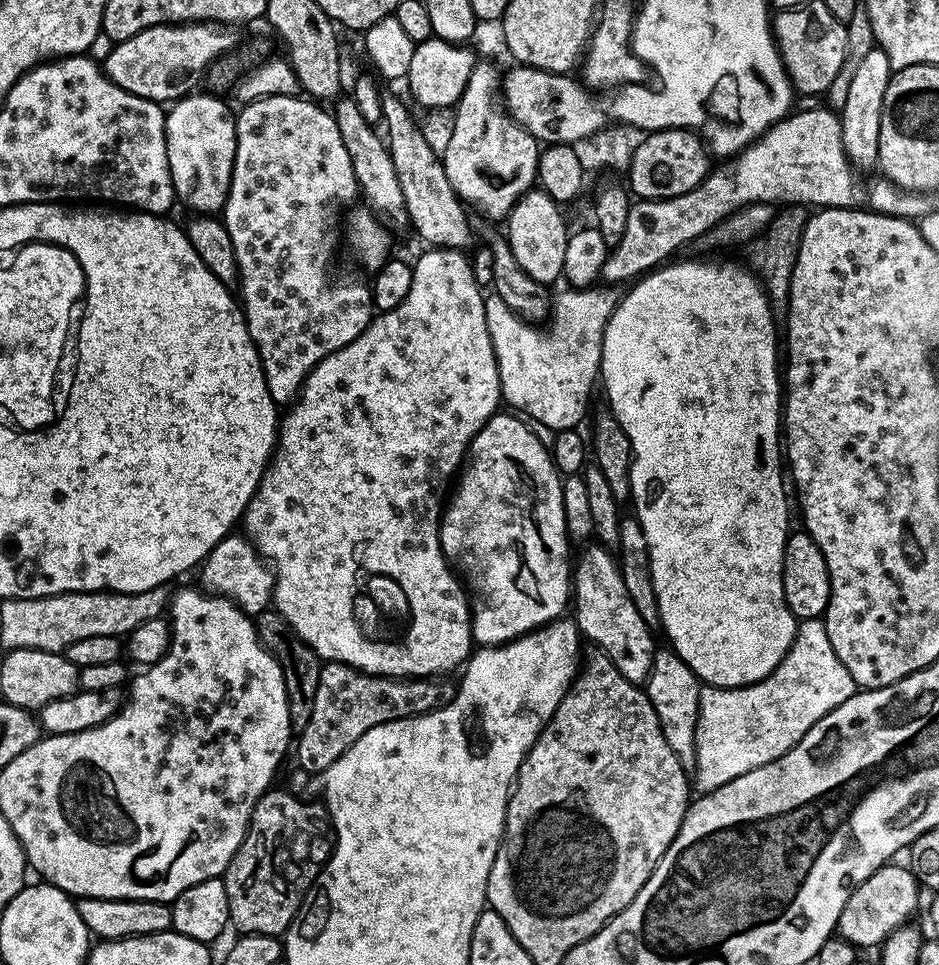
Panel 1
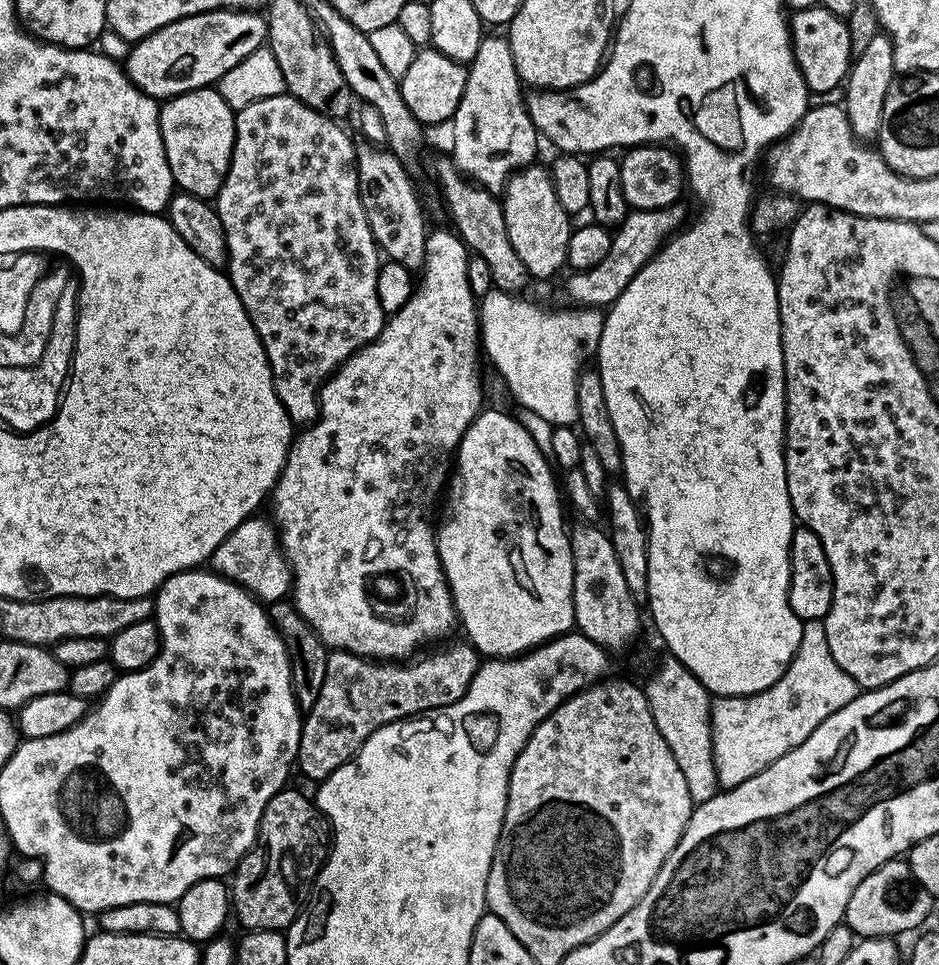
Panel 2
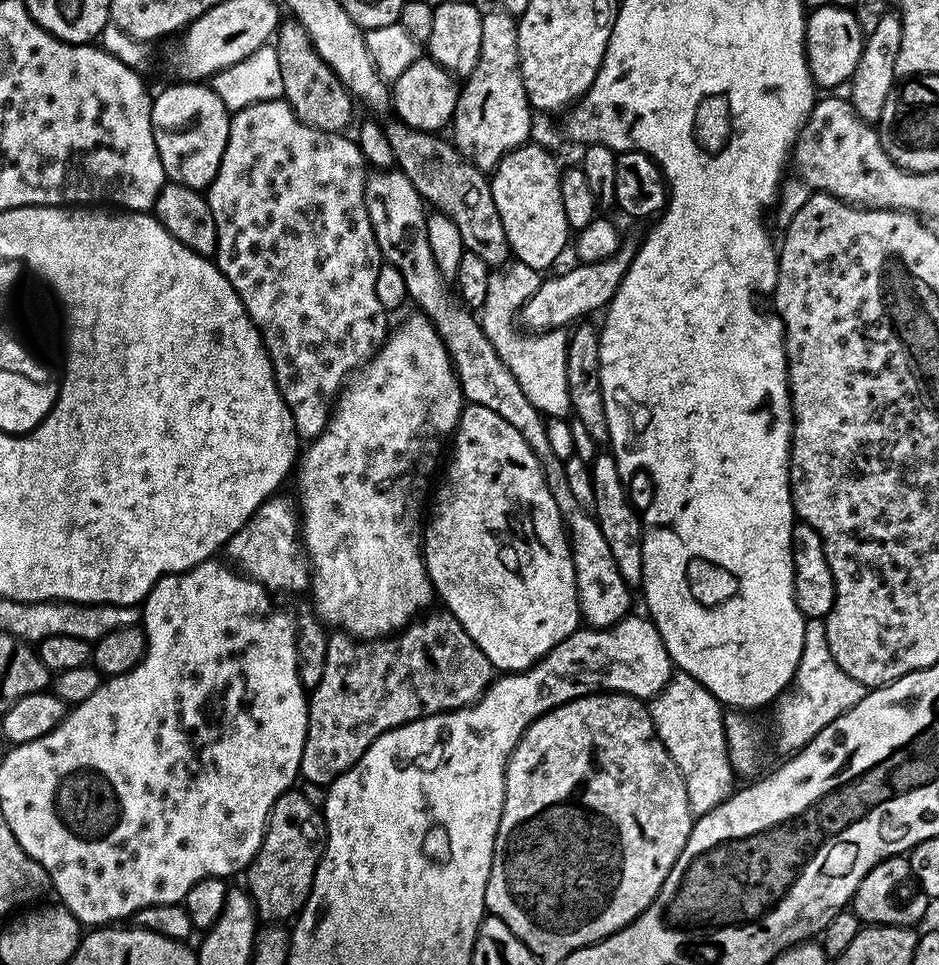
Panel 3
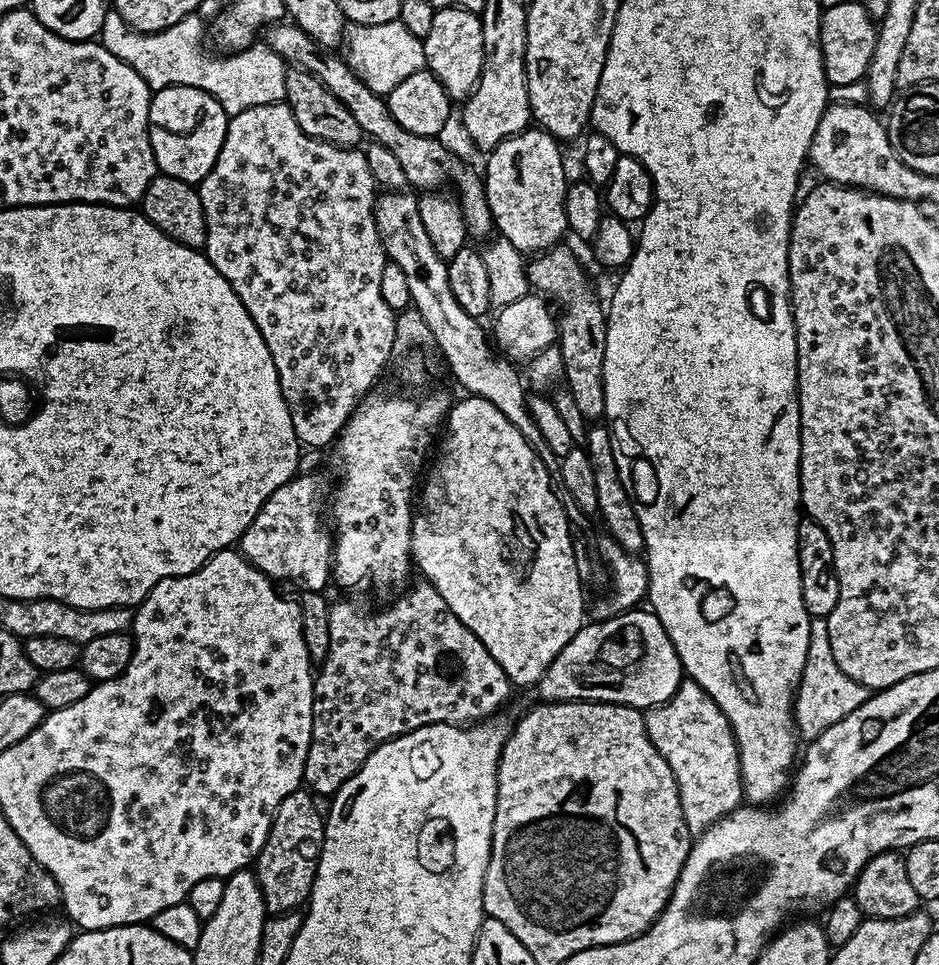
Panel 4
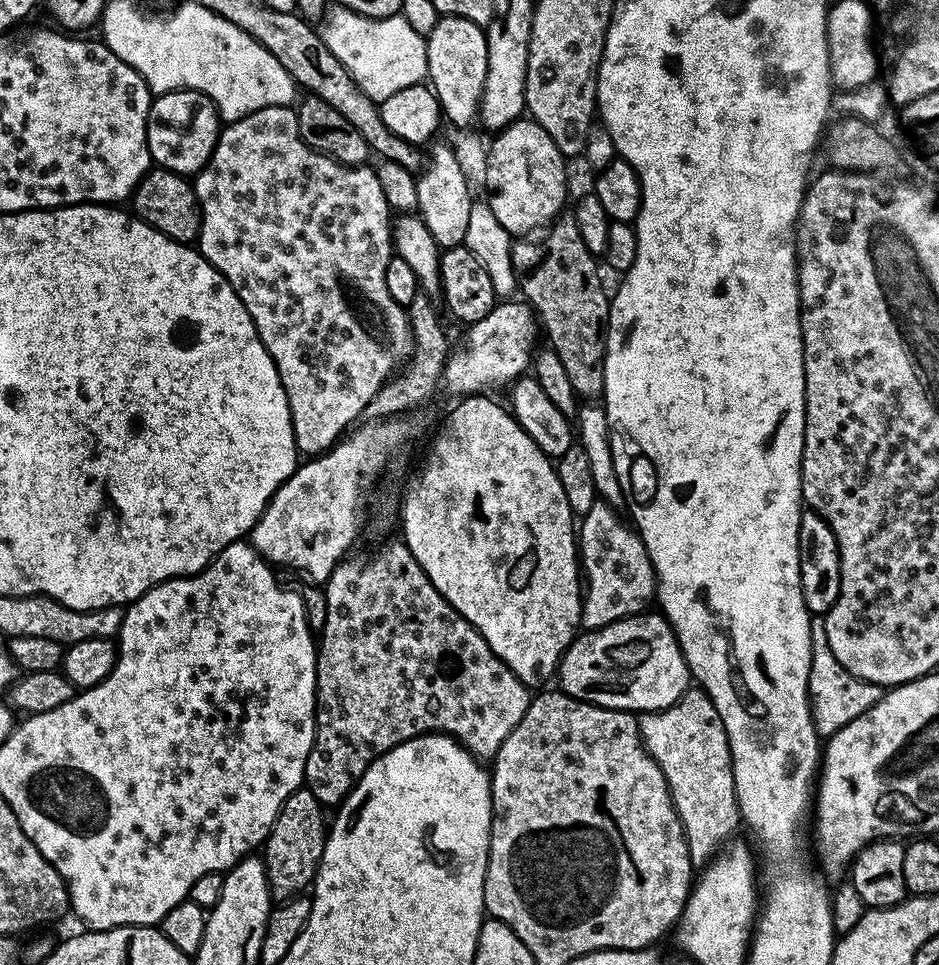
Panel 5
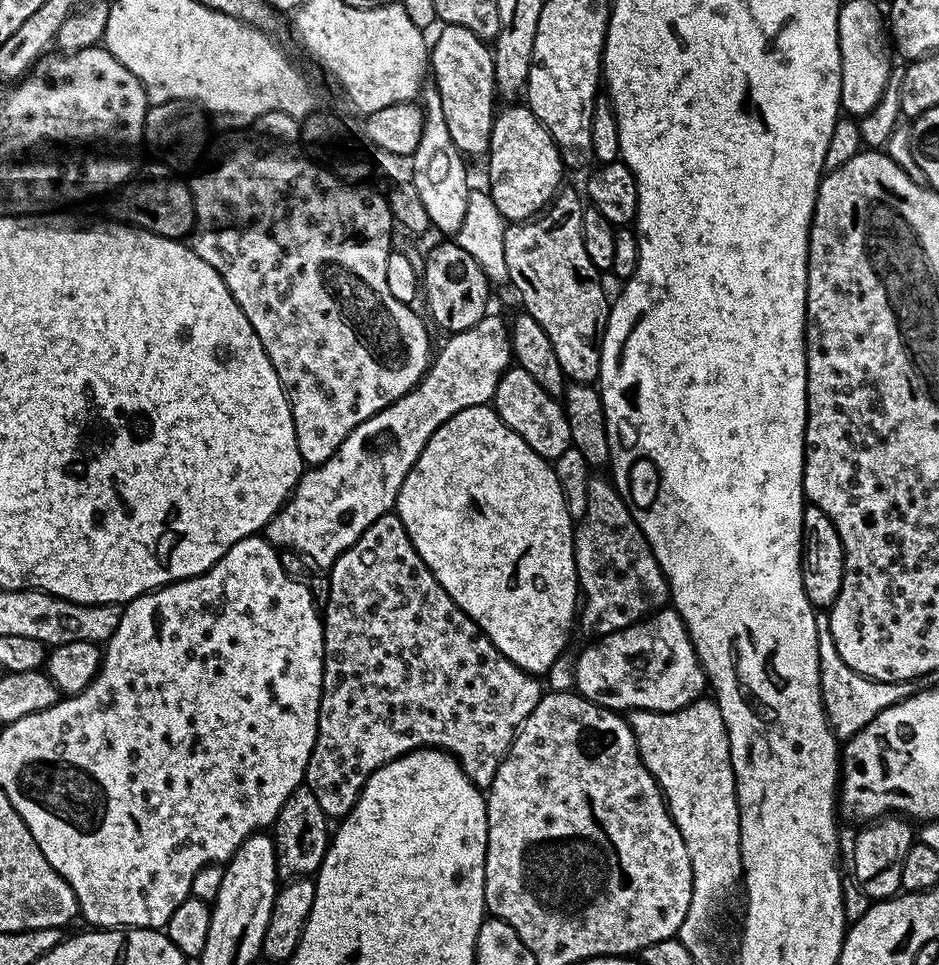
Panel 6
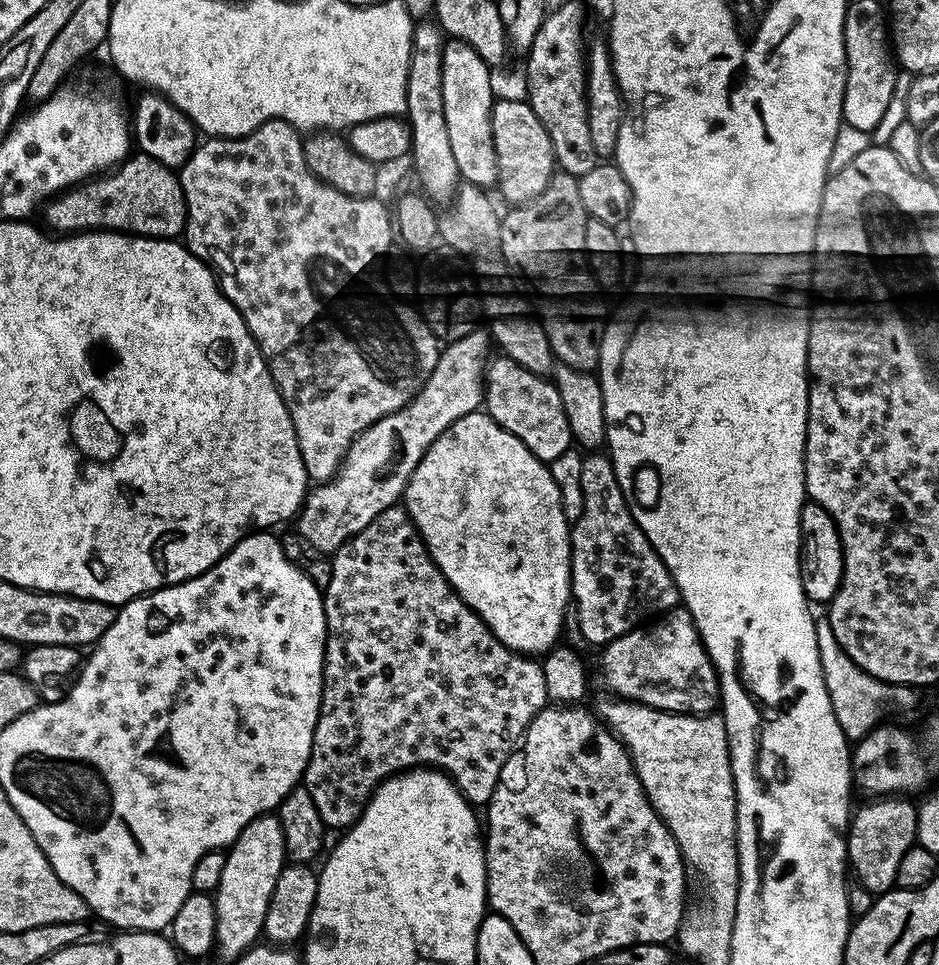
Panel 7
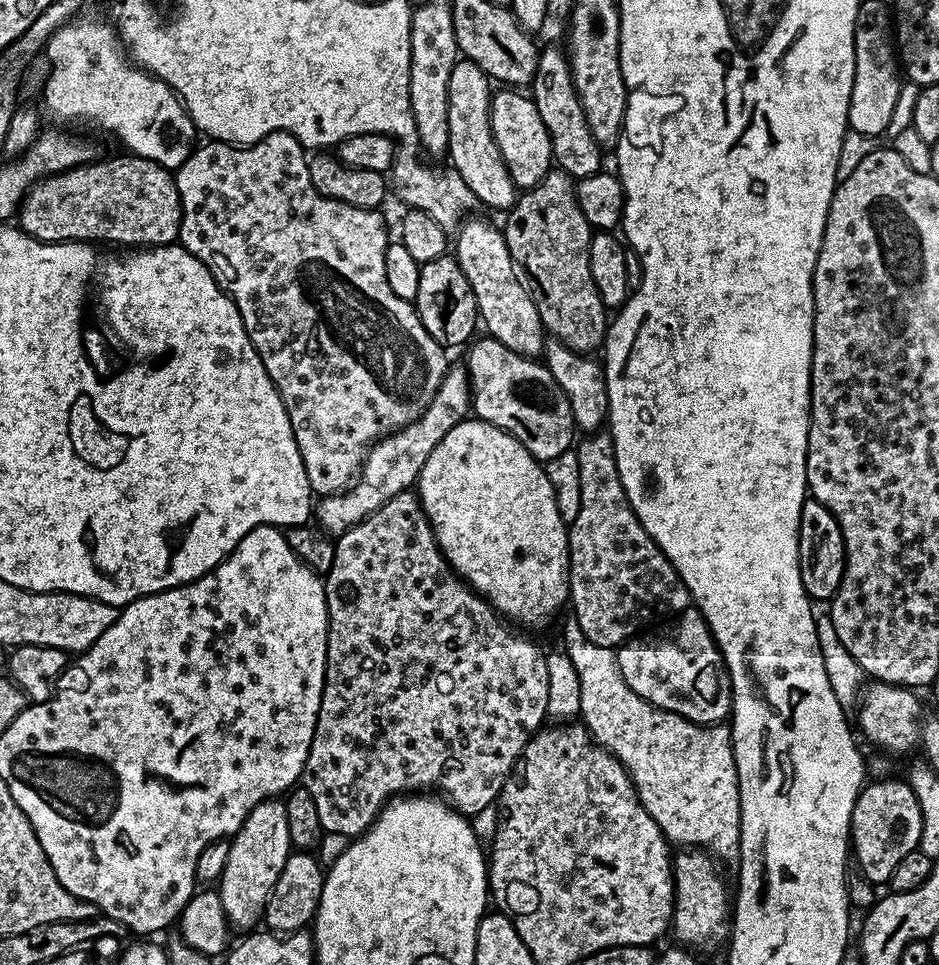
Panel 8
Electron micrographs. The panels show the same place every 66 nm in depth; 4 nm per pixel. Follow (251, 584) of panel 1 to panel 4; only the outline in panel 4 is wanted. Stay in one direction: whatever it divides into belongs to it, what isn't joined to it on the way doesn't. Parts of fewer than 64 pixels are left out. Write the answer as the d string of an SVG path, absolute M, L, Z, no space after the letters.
M300 474L282 486L278 486L278 490L274 490L274 494L270 494L270 498L266 498L266 502L254 518L254 522L250 522L250 526L246 526L246 530L240 535L238 541L240 555L245 556L258 571L263 572L273 582L293 580L296 584L304 584L300 585L303 591L323 593L324 587L328 584L328 576L330 580L330 571L334 566L332 562L334 536L326 520L326 525L324 525L324 520L320 517L320 503L323 500L325 503L326 492L324 496L323 486L312 476Z

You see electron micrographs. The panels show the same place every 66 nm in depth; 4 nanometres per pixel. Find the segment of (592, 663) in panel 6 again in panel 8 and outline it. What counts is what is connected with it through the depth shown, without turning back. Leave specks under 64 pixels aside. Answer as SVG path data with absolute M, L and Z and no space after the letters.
M689 606L673 624L676 625L672 628L672 636L666 637L665 640L636 638L615 649L614 658L618 662L622 678L626 678L626 686L630 686L634 694L638 694L655 708L664 708L668 712L685 716L696 724L718 724L727 721L732 715L732 679L706 618L698 608Z

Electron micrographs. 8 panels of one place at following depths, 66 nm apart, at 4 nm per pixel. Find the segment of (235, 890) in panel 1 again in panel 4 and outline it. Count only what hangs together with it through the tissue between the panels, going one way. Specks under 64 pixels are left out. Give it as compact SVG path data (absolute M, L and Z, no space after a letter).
M297 790L282 798L272 819L272 829L256 856L256 881L262 890L264 907L269 913L279 914L299 909L312 894L312 883L324 845L325 821L321 809L320 812L316 809L315 802L313 793L307 790Z

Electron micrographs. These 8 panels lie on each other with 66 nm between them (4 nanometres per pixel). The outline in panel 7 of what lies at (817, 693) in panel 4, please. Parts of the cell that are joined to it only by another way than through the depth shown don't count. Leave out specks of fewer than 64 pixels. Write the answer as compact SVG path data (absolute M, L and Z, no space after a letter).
M826 618L817 619L816 637L818 638L818 658L822 662L822 678L826 678L826 694L830 694L830 706L834 706L834 716L838 718L838 726L842 726L842 734L846 734L849 742L861 740L870 735L873 728L881 723L880 715L887 704L896 708L908 708L916 700L917 689L906 684L888 684L862 670L838 646L838 638L834 638L834 626Z

